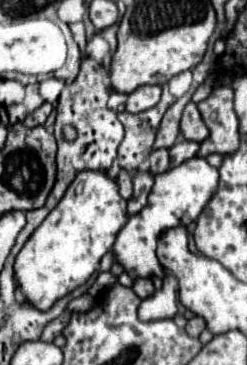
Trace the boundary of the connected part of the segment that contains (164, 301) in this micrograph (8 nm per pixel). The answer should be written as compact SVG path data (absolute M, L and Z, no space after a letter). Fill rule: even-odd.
M167 274L163 278L163 288L151 296L151 300L143 300L139 306L139 320L143 322L155 322L165 318L175 318L177 314L177 292L175 292L177 280L175 276Z

